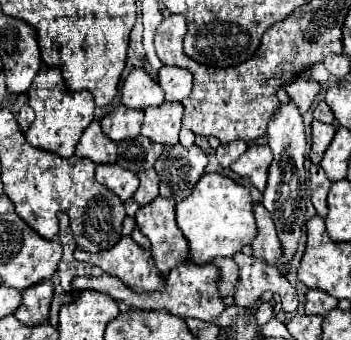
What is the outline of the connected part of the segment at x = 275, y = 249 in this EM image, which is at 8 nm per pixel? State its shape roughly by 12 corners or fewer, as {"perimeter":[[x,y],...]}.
{"perimeter":[[253,203],[257,237],[253,255],[275,261],[281,255],[281,243],[269,211]]}

